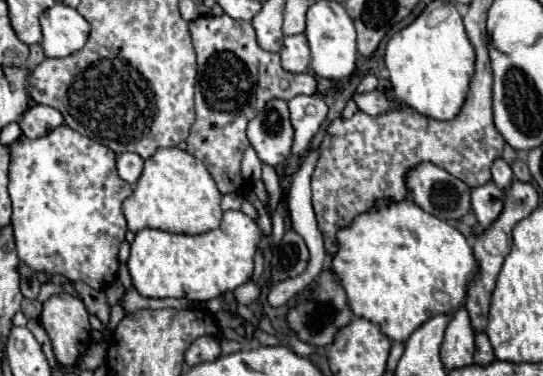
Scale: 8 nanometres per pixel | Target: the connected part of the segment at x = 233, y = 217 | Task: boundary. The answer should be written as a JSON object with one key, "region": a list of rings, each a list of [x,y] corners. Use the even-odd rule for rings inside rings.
{"region":[[[225,212],[223,228],[189,236],[171,234],[163,230],[143,228],[131,242],[127,268],[133,286],[147,298],[189,298],[193,302],[207,302],[245,284],[253,274],[253,254],[257,250],[261,230],[255,220],[243,212]]]}

